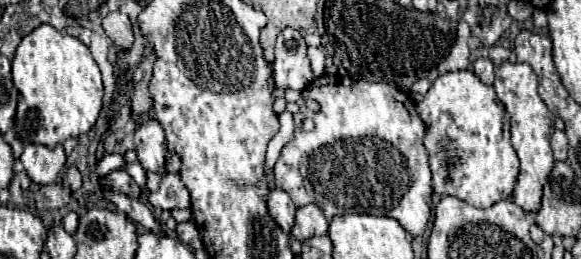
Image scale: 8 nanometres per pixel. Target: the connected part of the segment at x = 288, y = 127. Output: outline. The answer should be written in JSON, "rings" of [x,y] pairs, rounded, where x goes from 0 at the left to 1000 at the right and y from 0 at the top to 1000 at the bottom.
{"rings":[[[487,429],[487,436],[480,444],[480,475],[484,475],[480,514],[466,537],[466,552],[463,552],[463,568],[460,568],[460,614],[456,614],[456,653],[460,653],[460,668],[470,660],[470,637],[477,629],[477,614],[480,614],[487,568],[504,537],[504,514],[508,514],[504,444],[501,444],[497,429]]]}

